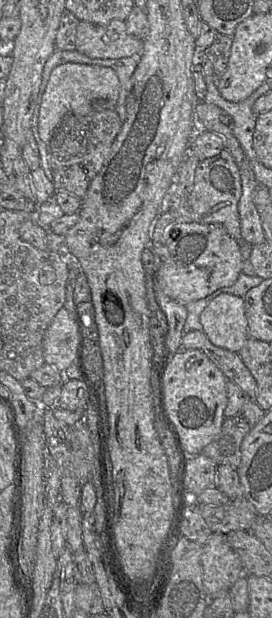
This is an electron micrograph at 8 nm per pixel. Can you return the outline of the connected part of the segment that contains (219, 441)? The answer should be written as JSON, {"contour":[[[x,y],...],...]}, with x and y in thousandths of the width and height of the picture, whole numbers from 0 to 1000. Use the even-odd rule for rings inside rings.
{"contour":[[[893,675],[827,676],[805,702],[743,727],[739,735],[768,739],[798,754],[842,752],[871,761],[886,744],[886,717],[923,693],[926,691]]]}

